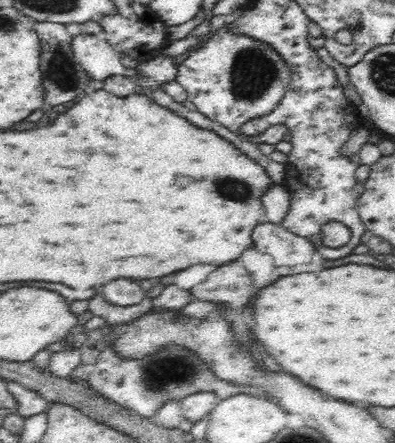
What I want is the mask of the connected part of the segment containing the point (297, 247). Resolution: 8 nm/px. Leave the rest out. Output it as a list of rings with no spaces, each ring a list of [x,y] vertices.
[[[256,222],[250,238],[258,250],[272,256],[276,266],[312,262],[312,252],[315,250],[312,243],[308,242],[307,238],[286,229],[281,223]]]

